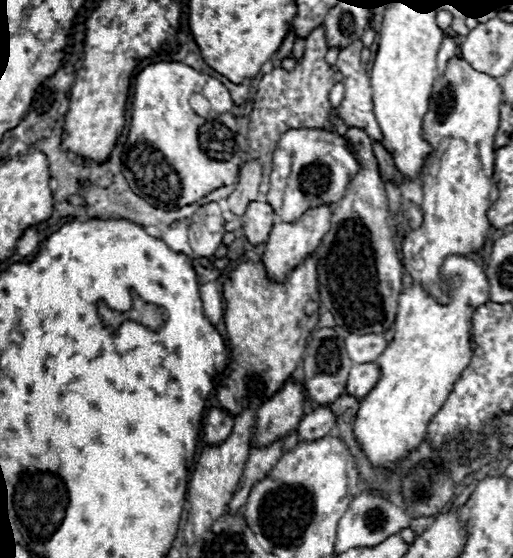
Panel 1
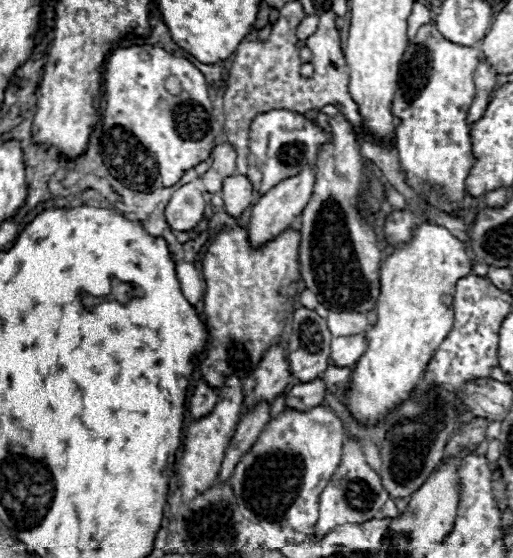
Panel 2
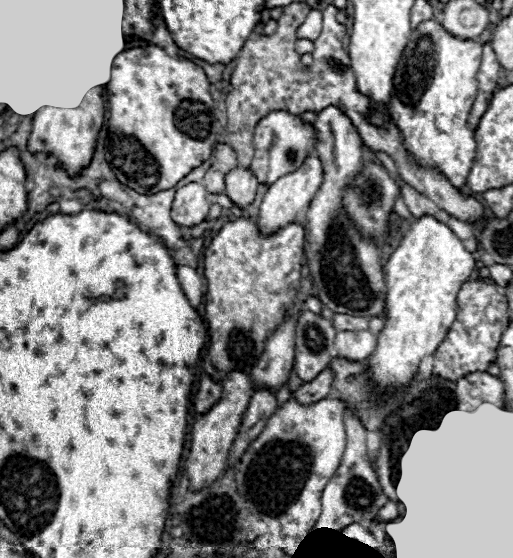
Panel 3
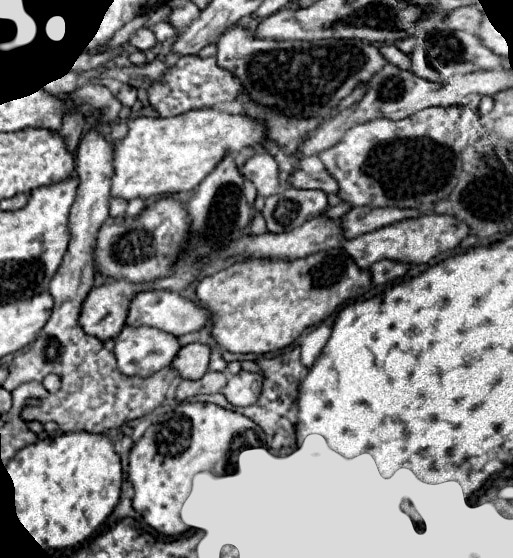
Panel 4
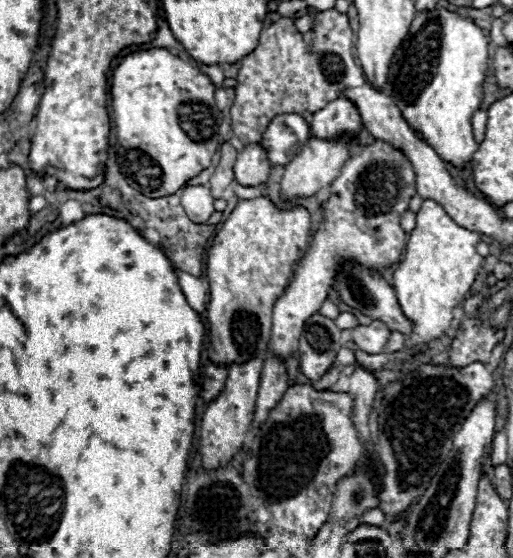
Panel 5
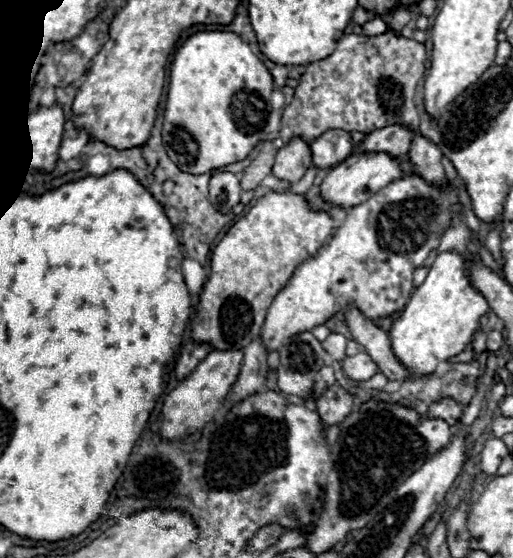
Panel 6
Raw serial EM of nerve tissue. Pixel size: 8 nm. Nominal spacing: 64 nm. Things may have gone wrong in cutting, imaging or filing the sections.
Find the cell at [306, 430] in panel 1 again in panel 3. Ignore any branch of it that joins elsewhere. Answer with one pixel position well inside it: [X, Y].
[311, 393]

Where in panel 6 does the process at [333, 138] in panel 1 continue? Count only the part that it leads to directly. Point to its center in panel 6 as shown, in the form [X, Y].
[329, 150]

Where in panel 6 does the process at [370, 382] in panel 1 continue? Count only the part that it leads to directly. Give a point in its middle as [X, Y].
[359, 368]

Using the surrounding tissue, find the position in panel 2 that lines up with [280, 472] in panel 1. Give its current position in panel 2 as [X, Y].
[261, 450]

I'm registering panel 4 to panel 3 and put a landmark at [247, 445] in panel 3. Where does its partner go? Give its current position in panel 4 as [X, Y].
[413, 209]

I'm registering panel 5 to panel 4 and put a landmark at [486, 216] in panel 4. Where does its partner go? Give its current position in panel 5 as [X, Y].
[200, 501]

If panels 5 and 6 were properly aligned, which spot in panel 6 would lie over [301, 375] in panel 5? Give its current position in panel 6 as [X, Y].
[271, 384]

